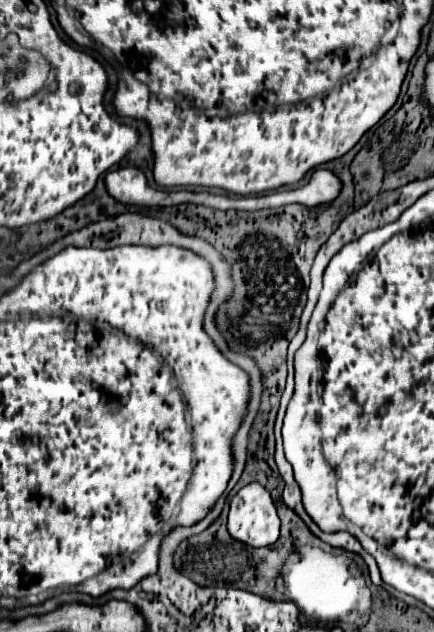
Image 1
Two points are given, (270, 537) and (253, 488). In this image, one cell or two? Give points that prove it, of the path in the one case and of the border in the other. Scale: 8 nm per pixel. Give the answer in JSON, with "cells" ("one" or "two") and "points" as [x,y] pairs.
{"cells":"one","points":[[257,527]]}

